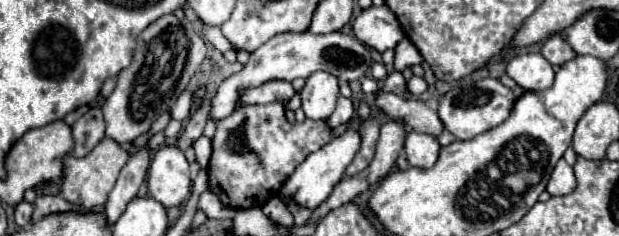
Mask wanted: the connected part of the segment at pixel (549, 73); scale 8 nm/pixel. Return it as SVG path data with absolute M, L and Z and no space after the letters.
M538 52L518 54L506 64L506 74L524 90L546 90L554 82L552 64Z

